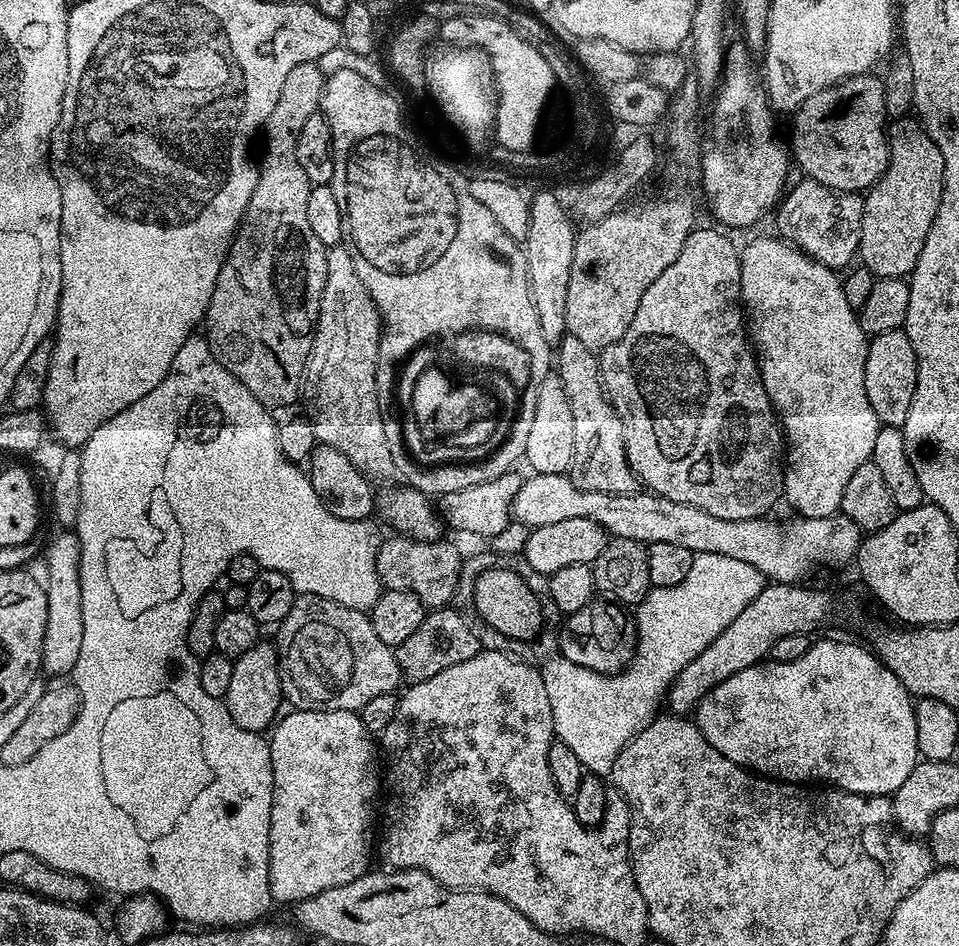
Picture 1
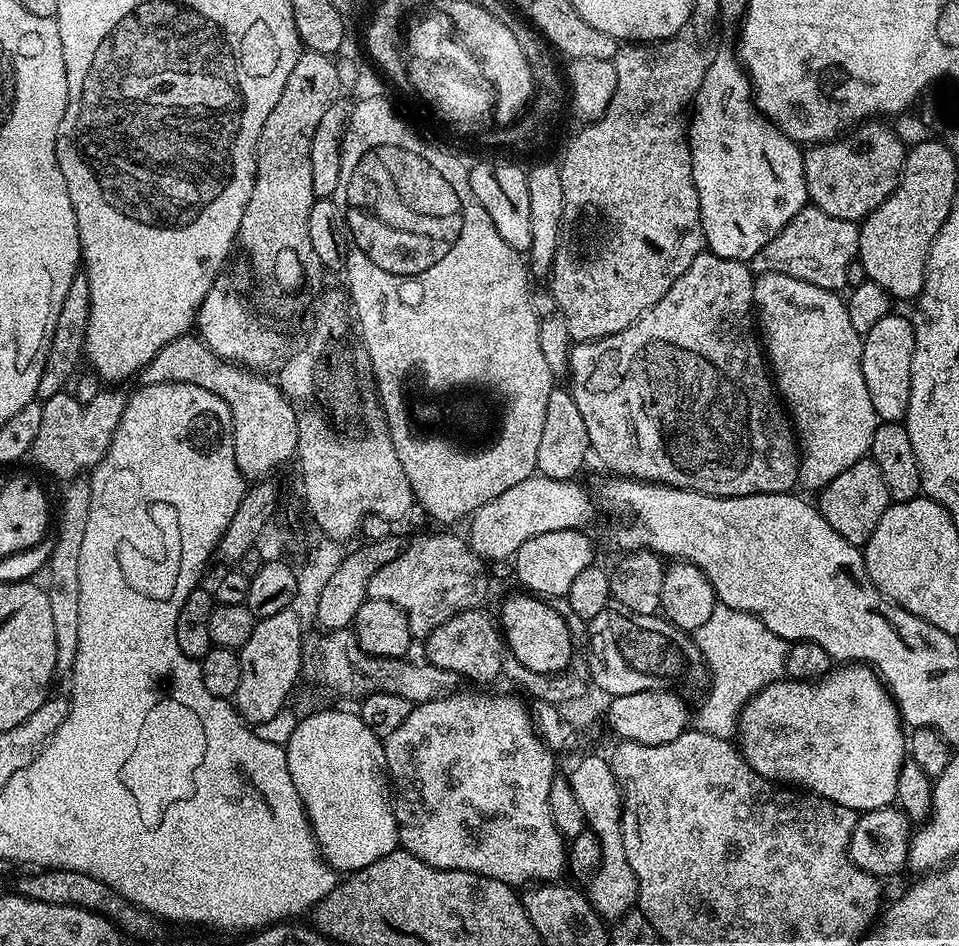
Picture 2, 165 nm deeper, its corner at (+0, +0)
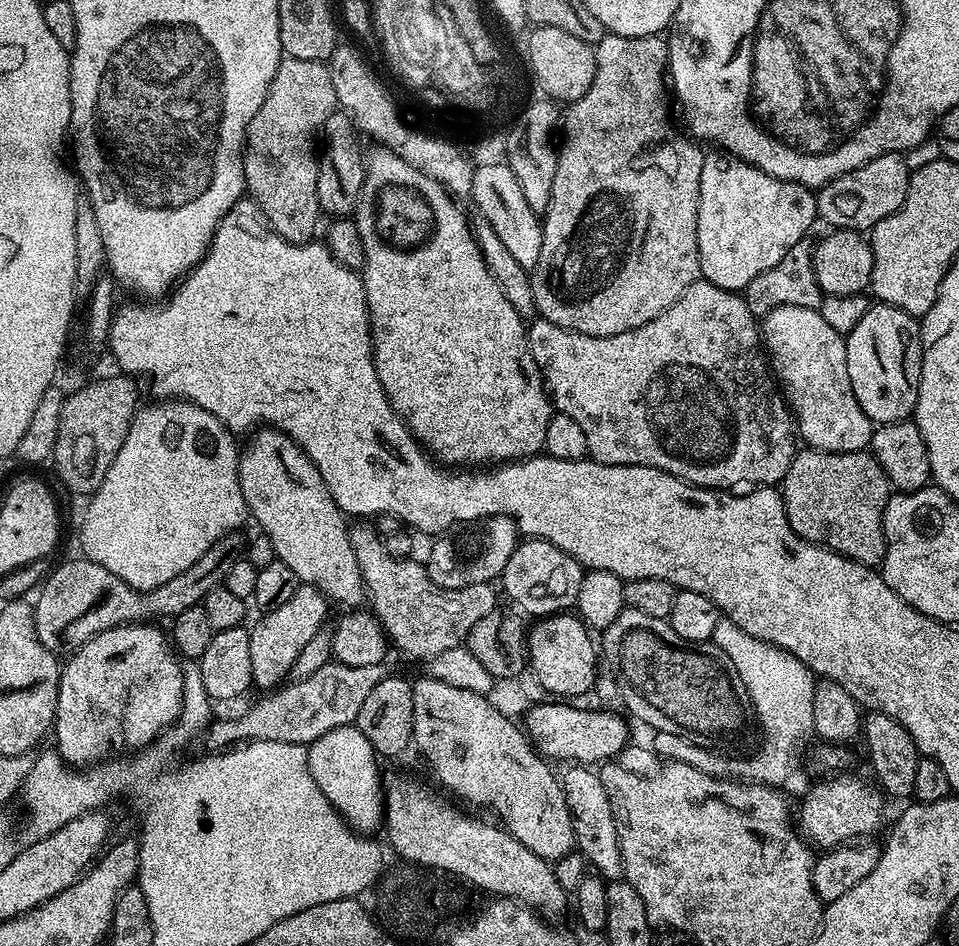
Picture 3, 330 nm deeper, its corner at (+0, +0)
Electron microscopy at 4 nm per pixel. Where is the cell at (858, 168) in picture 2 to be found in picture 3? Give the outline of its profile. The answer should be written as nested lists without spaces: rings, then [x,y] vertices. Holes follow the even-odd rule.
[[[887,152],[882,154],[862,166],[858,166],[858,170],[850,170],[838,178],[834,178],[829,184],[825,184],[823,188],[816,192],[816,210],[819,219],[832,224],[828,226],[833,229],[870,230],[878,222],[882,222],[882,218],[886,218],[900,209],[902,202],[906,198],[909,175],[910,171],[907,162],[901,153]]]

